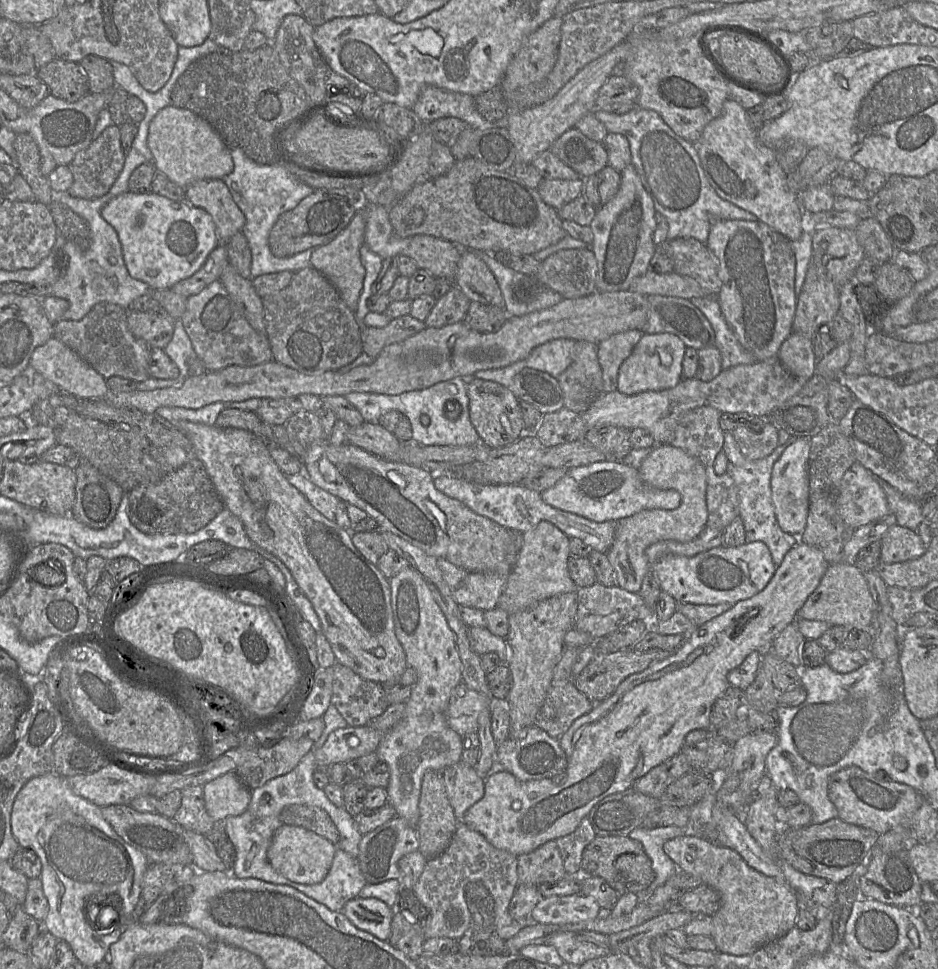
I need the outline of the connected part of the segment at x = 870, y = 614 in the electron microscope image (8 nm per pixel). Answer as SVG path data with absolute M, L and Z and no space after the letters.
M831 564L819 585L808 597L798 612L805 620L823 621L831 626L871 629L875 622L875 602L868 587L863 571L854 564Z

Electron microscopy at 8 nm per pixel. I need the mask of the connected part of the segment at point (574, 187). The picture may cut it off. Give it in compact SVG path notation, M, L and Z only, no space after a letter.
M543 179L537 191L546 204L558 211L563 205L582 195L584 180Z

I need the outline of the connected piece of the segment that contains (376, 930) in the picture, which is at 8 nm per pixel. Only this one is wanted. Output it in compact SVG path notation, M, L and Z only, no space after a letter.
M357 897L348 901L343 915L359 930L388 941L391 934L391 909L376 898Z

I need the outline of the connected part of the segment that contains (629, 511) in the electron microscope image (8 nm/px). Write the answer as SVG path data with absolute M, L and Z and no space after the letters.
M599 461L569 469L552 488L541 493L541 498L554 508L595 522L618 521L644 509L676 509L682 500L678 491L651 487L642 481L638 469L614 461Z

